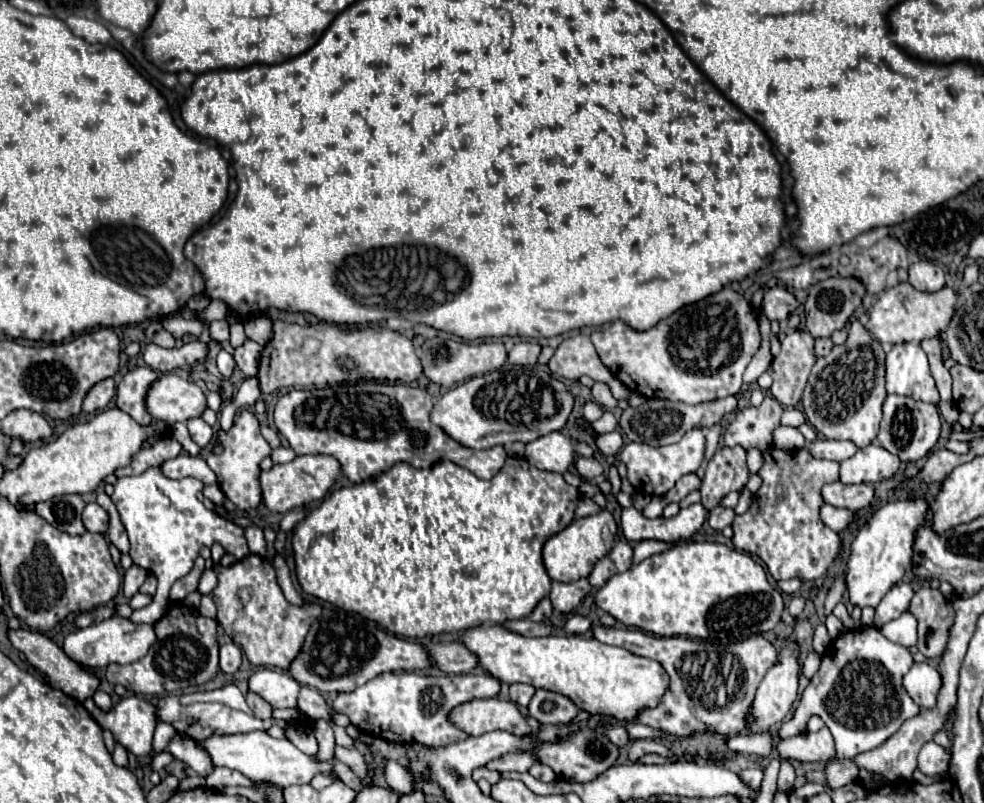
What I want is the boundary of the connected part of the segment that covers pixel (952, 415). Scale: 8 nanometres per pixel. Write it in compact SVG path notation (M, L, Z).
M900 343L900 345L894 345L892 351L886 353L886 391L896 393L896 395L908 395L918 401L938 403L940 413L944 415L946 423L952 425L958 421L958 409L952 403L942 403L938 397L938 389L936 389L934 379L930 375L928 359L926 359L926 353L922 351L920 343Z

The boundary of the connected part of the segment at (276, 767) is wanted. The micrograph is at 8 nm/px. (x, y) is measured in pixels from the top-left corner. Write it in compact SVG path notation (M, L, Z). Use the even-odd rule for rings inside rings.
M320 719L320 727L316 727L316 737L320 741L320 751L316 755L302 753L288 739L274 739L264 731L252 731L244 735L212 735L202 741L202 747L210 753L212 763L216 767L228 767L240 771L250 781L270 781L278 787L286 785L302 785L310 783L316 773L330 775L334 773L334 733L326 721Z

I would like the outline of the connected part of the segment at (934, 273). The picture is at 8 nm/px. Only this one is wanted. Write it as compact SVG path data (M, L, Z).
M918 261L910 265L910 285L918 291L928 291L934 293L946 285L946 273L940 265L930 263L930 261Z

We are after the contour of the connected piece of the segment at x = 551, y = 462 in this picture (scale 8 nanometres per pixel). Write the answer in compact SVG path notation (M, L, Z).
M548 433L526 445L526 459L538 469L562 475L572 467L576 455L570 439L562 433Z

